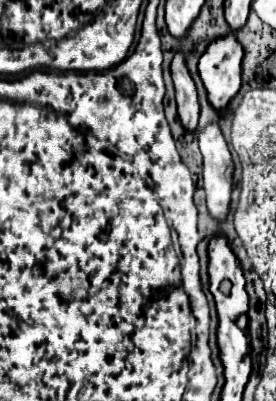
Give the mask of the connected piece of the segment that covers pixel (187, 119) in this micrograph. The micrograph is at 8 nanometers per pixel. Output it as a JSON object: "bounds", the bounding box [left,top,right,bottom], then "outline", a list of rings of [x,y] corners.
{"bounds":[170,54,198,132],"outline":[[[176,54],[170,66],[174,88],[176,88],[176,104],[178,104],[178,116],[186,132],[196,132],[198,130],[198,94],[194,80],[188,76],[188,70],[184,68],[184,58],[182,54]]]}

